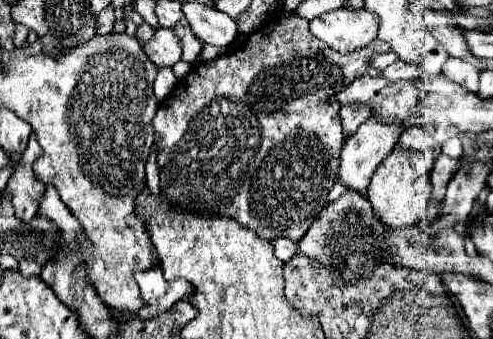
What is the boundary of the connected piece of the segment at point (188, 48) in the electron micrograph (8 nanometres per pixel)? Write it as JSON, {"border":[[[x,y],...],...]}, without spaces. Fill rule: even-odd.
{"border":[[[181,19],[181,21],[177,21],[177,25],[173,27],[173,31],[177,33],[177,37],[179,37],[179,41],[181,41],[181,49],[183,49],[181,59],[183,59],[183,61],[187,61],[187,63],[195,61],[195,57],[199,55],[199,51],[201,51],[201,47],[203,47],[203,43],[193,35],[193,31],[191,31],[189,23],[187,23],[185,19]]]}

